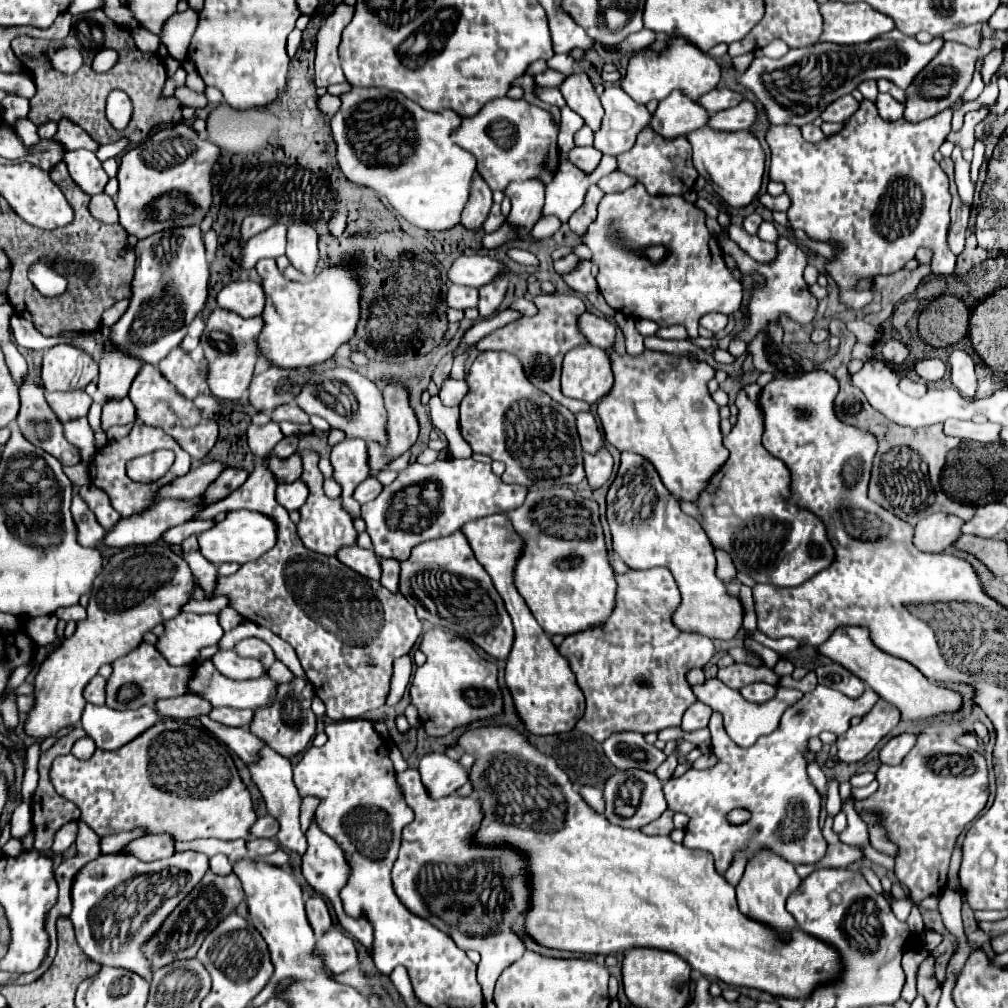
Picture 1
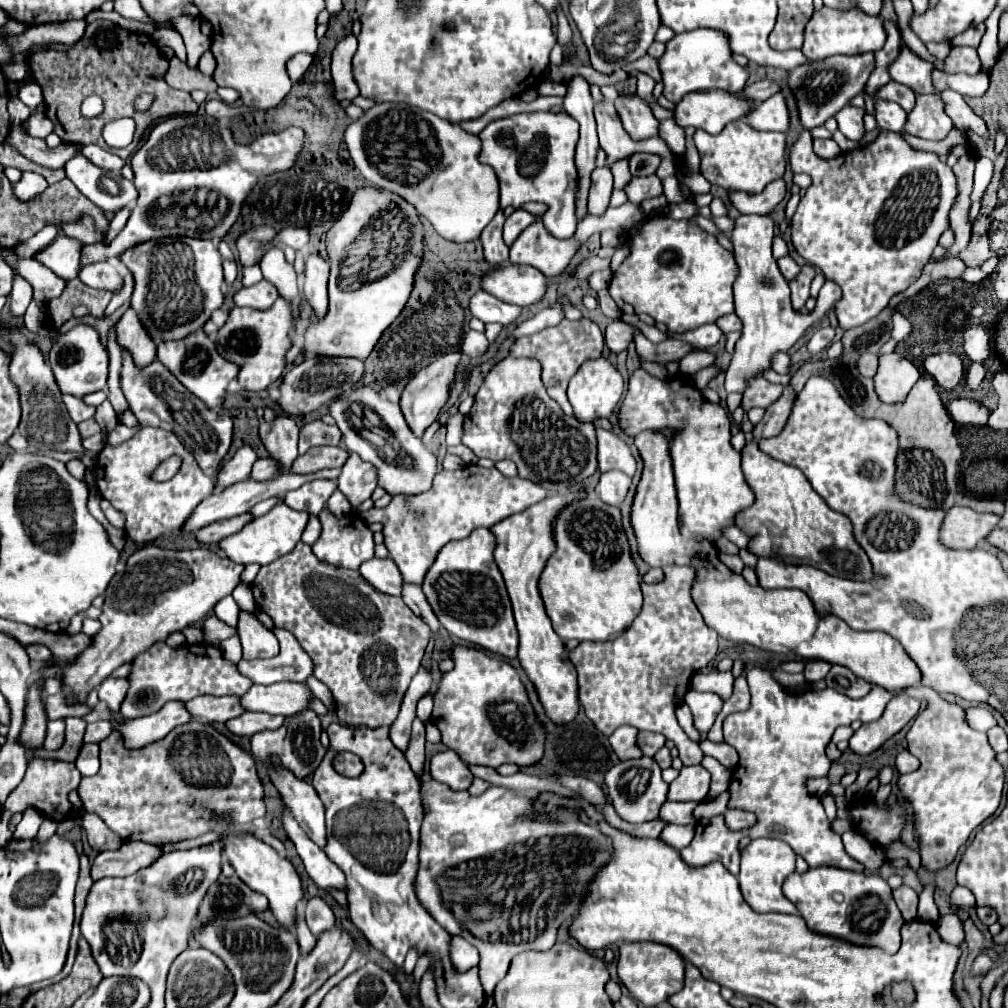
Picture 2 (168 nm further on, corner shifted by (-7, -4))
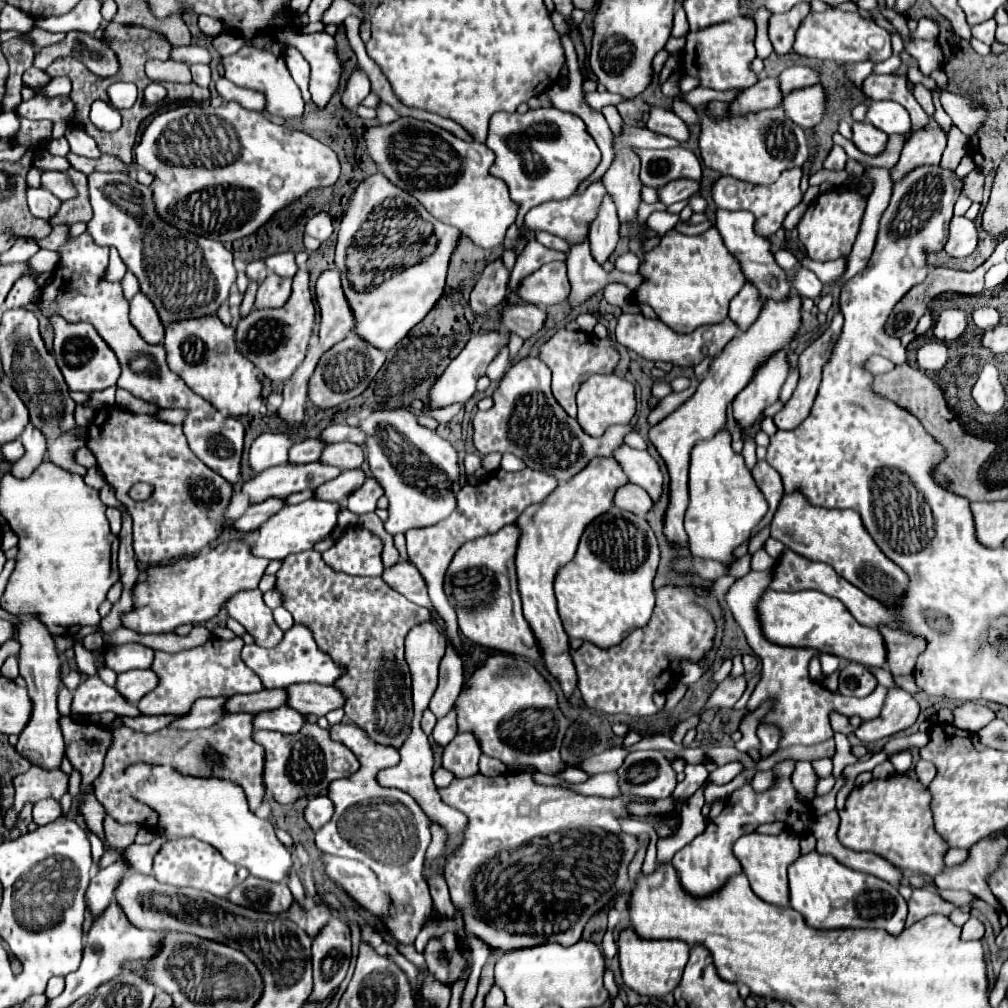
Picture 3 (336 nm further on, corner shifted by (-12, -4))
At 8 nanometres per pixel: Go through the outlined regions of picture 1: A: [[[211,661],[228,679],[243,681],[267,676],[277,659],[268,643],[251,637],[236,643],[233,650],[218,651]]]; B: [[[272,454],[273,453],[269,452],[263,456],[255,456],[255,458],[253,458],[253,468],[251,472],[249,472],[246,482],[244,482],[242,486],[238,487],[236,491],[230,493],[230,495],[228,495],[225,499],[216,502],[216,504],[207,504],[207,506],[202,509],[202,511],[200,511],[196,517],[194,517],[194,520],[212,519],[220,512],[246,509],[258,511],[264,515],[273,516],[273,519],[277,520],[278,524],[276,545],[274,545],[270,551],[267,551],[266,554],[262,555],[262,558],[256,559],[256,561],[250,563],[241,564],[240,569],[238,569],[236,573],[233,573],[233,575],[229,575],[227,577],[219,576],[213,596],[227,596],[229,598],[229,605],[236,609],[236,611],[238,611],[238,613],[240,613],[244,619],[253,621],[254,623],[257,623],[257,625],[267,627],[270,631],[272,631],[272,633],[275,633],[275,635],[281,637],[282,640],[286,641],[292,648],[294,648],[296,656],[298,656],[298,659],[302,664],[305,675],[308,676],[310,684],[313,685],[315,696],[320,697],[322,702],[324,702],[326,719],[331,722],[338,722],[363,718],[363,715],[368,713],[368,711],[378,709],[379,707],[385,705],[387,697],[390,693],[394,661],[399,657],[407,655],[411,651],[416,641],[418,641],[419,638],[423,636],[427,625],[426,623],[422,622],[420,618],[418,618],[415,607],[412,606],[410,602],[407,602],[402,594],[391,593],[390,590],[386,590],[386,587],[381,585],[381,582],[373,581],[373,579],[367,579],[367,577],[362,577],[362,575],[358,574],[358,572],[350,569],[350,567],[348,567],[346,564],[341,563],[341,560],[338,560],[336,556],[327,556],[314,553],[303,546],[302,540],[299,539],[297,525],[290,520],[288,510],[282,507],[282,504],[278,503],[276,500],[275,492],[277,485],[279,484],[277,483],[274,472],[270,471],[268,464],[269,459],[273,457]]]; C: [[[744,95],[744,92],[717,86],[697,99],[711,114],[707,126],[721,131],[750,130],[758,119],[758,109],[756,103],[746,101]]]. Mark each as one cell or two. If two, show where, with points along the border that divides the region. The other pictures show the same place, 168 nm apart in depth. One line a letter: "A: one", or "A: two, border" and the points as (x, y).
A: two, border (233, 650), (240, 656), (257, 658), (268, 668)
B: one
C: two, border (744, 100), (729, 108), (711, 114)

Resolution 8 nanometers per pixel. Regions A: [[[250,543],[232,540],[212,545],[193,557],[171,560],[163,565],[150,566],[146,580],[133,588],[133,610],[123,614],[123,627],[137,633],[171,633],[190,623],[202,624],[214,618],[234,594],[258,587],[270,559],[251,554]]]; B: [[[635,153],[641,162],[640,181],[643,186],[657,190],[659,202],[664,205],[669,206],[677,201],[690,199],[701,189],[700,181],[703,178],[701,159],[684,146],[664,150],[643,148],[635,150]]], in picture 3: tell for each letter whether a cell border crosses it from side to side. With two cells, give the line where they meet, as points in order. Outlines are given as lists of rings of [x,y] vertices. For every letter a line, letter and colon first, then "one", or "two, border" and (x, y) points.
A: one
B: two, border (699, 182), (693, 178), (676, 178), (670, 180), (657, 190)

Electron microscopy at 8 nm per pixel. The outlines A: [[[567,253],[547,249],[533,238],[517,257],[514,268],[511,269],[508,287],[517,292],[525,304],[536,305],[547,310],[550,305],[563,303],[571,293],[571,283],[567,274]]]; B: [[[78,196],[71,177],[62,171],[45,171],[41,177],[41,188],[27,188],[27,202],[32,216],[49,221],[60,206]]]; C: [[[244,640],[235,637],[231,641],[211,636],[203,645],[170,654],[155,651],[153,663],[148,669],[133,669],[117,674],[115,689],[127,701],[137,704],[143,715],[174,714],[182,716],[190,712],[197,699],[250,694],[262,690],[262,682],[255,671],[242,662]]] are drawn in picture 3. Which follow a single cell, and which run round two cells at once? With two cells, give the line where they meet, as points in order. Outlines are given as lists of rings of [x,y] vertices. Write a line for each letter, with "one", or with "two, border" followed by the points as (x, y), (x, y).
A: two, border (564, 260), (552, 260), (546, 262), (538, 270), (534, 270), (518, 285), (517, 292)
B: two, border (41, 188), (50, 190), (63, 202)
C: two, border (151, 667), (158, 677), (158, 682), (136, 703)

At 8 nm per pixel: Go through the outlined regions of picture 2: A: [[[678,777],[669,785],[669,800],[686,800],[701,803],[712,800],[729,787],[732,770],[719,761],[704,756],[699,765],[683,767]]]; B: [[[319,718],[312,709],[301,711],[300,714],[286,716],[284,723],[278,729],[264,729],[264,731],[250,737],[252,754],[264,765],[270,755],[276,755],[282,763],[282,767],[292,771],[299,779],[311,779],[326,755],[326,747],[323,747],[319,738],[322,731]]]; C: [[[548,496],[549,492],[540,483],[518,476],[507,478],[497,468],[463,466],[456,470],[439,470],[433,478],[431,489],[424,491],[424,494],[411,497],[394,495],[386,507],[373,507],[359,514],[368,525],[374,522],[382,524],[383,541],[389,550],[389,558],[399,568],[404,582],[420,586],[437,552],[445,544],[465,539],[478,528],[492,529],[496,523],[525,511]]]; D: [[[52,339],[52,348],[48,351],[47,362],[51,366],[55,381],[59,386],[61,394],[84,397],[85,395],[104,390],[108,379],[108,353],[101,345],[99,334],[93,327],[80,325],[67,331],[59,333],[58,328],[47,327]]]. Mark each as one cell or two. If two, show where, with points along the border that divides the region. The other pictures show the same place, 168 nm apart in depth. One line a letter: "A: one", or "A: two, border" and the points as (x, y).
A: two, border (700, 763), (709, 774), (708, 799)
B: one
C: one
D: one

